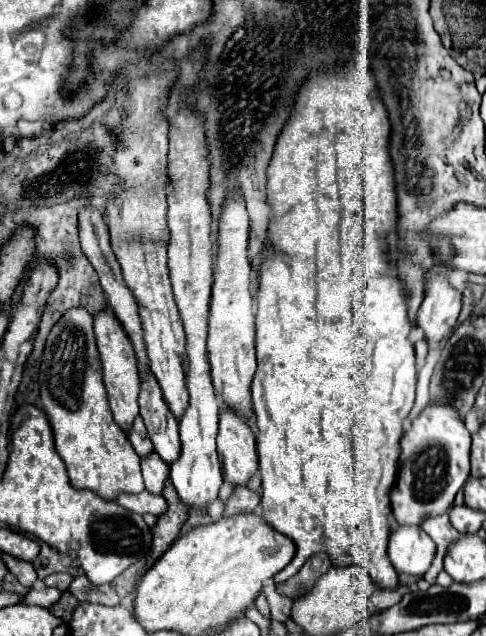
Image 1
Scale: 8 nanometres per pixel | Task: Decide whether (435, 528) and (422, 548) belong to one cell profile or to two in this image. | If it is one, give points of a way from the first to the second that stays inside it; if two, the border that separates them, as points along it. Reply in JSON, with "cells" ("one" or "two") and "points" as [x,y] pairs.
{"cells":"two","points":[[420,525],[422,530],[430,536],[436,545],[436,555],[432,565],[423,577]]}

